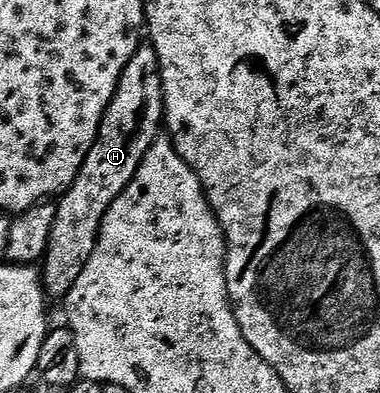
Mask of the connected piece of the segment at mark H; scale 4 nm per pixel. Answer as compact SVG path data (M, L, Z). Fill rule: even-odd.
M146 42L138 47L136 54L132 54L128 66L124 66L116 94L100 122L96 142L92 142L92 150L88 150L88 158L84 158L84 166L80 166L80 174L76 174L76 182L72 182L69 190L63 192L57 201L52 238L48 238L48 250L40 264L42 287L51 301L65 301L72 286L76 286L76 278L80 278L84 266L88 266L92 250L96 250L104 214L108 214L112 202L120 198L128 182L136 178L140 162L148 154L152 142L158 140L165 115L158 55L154 45Z

